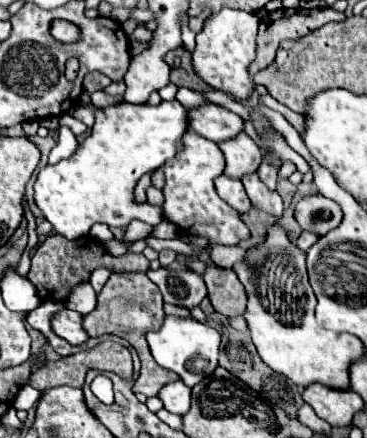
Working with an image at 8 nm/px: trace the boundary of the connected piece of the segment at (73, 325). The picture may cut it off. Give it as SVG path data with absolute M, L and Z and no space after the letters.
M60 309L58 313L54 313L52 321L52 331L66 339L70 345L80 345L82 341L88 339L86 331L82 329L82 315L78 311L72 311L72 309Z

